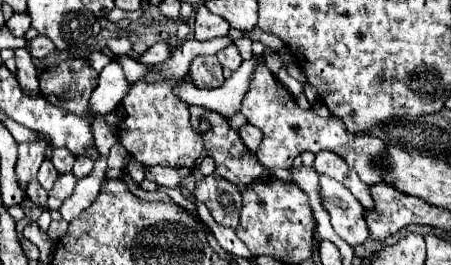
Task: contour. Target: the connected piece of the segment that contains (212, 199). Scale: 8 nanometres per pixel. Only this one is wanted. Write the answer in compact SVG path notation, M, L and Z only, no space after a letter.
M210 174L196 182L196 188L192 192L196 200L206 204L212 218L222 224L236 228L240 220L240 208L242 208L242 196L240 188L228 180L224 180L218 174Z

